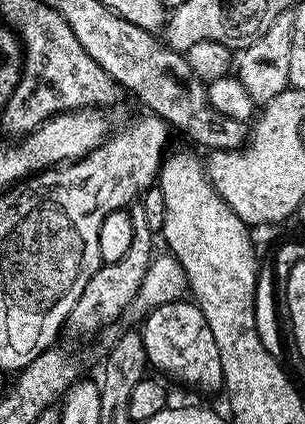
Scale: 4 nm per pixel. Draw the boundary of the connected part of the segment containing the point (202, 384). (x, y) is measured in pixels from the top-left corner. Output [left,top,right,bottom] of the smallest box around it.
[142,300,223,393]

